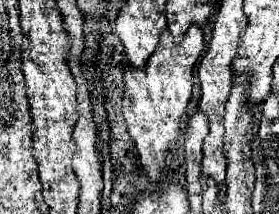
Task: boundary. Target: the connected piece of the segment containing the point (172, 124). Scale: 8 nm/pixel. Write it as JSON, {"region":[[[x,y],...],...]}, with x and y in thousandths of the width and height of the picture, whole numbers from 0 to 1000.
{"region":[[[685,117],[649,201],[627,201],[613,145],[577,154],[570,210],[527,276],[513,322],[455,313],[441,332],[441,547],[455,612],[498,706],[498,752],[548,855],[570,855],[599,799],[599,687],[627,678],[656,575],[663,509],[692,416],[692,304],[728,238],[728,154],[706,117]]]}

